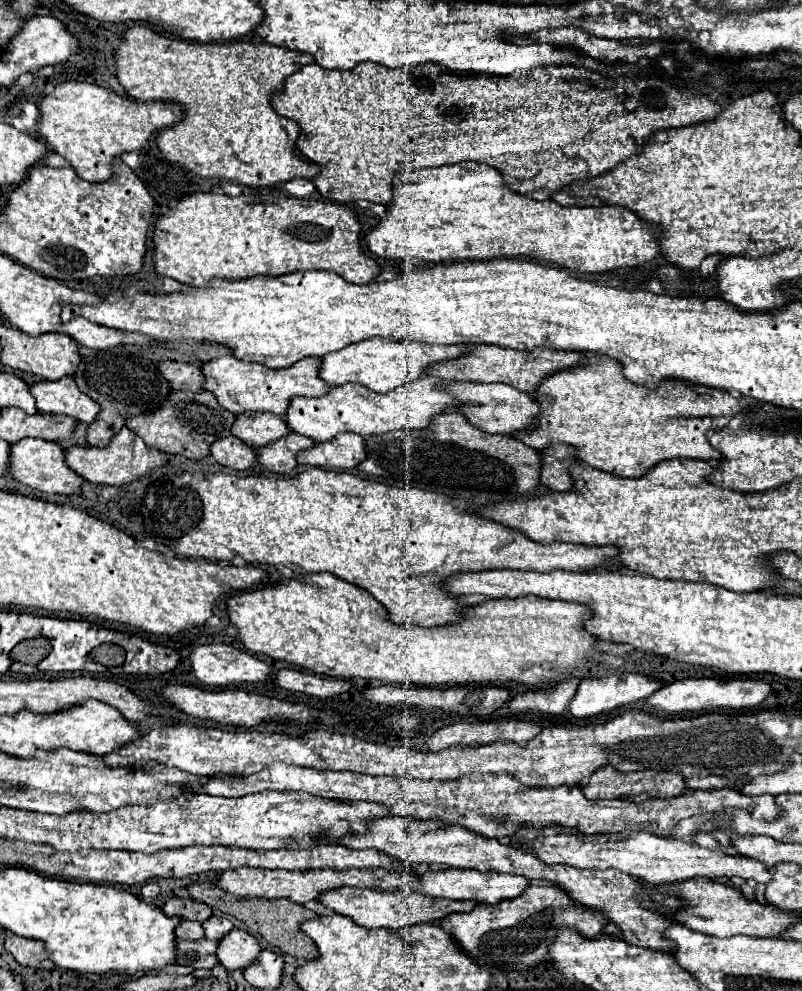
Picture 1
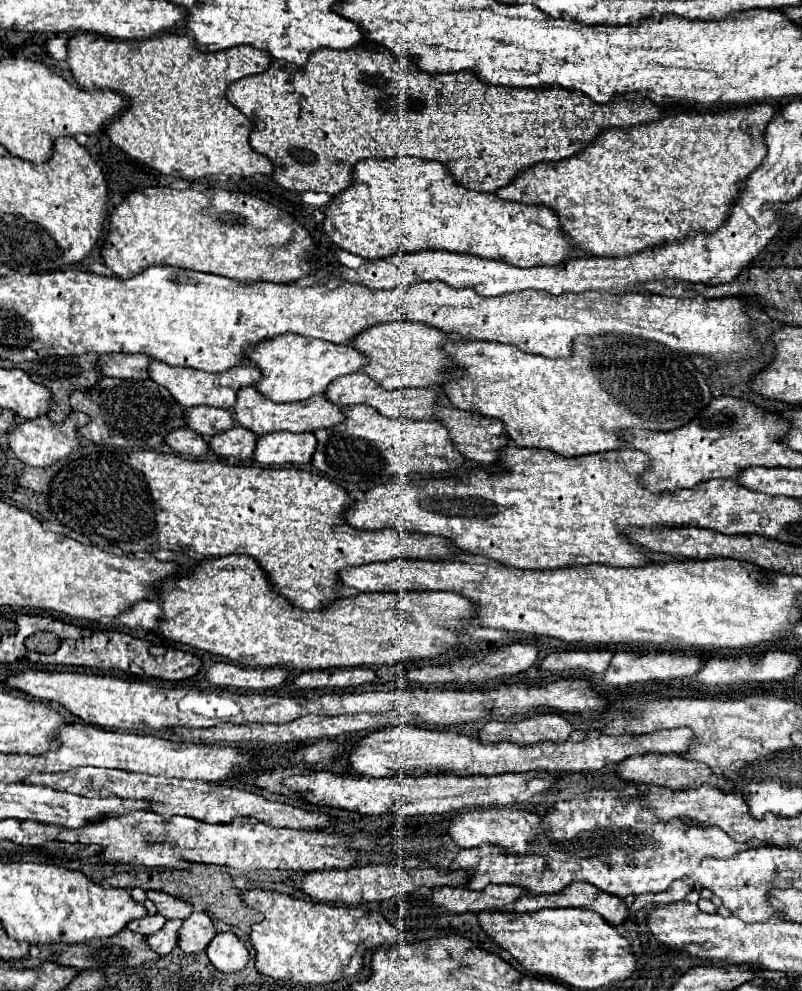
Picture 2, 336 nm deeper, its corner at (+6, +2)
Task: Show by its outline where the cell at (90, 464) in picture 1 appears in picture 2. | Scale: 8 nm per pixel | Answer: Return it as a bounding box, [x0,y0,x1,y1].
[6,410,88,466]

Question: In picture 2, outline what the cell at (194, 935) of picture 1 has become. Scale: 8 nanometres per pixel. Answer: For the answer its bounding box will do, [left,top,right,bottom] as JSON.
[126,914,164,934]

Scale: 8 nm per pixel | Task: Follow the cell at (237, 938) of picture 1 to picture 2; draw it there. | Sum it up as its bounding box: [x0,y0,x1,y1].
[178,912,216,954]

